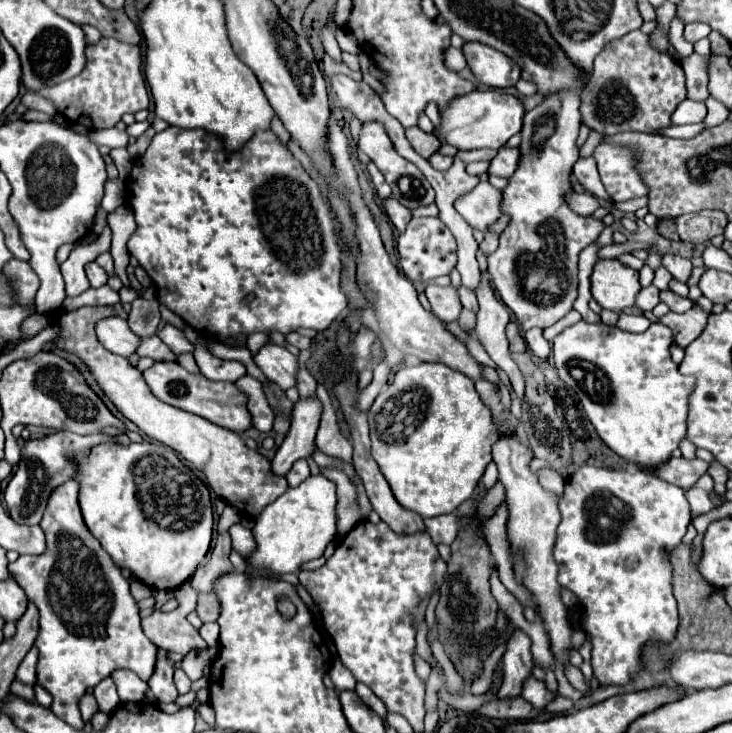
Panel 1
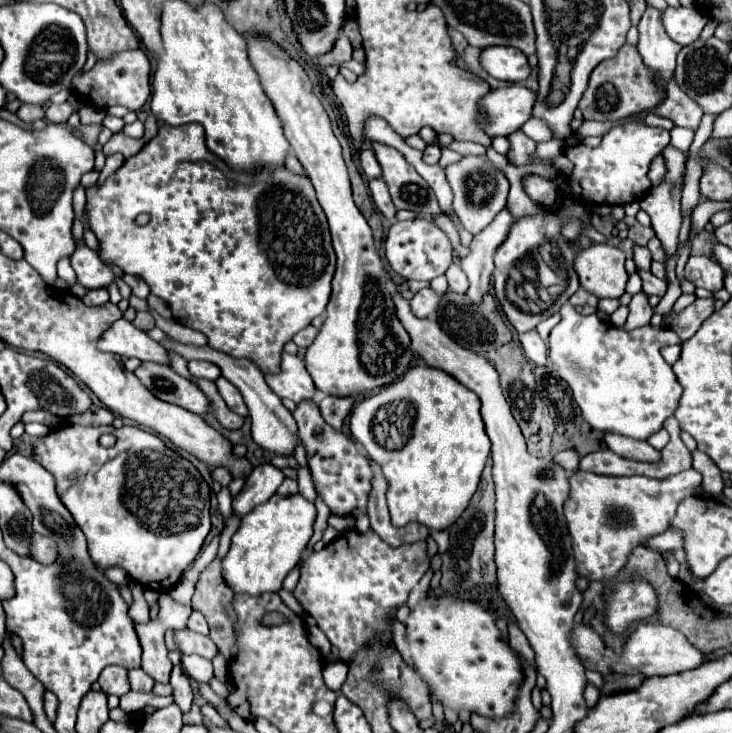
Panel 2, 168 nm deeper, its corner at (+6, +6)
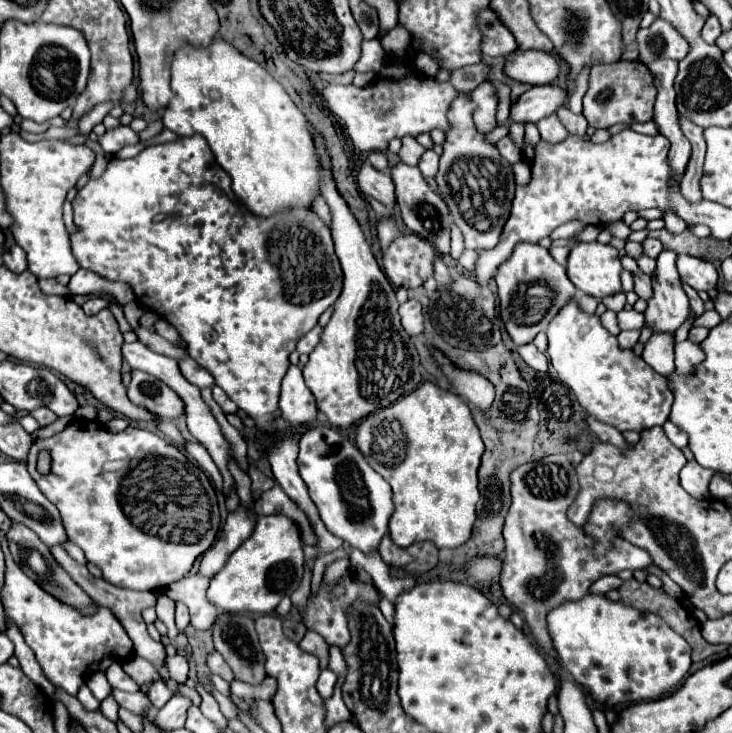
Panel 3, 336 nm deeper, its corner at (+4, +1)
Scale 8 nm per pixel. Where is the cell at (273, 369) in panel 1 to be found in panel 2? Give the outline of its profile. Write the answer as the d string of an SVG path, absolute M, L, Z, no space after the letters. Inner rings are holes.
M281 354L281 368L275 374L265 374L265 382L279 398L291 398L299 404L305 398L313 398L315 384L305 364L295 354Z

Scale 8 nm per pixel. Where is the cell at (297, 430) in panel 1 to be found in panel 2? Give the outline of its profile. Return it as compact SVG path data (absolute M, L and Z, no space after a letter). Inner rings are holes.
M273 464L257 466L245 480L243 490L233 498L233 512L245 516L257 504L269 500L277 492L283 478L285 478L283 472Z

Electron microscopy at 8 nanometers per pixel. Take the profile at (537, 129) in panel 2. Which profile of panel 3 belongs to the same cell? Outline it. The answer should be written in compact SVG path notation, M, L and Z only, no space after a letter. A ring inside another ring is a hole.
M549 115L549 117L541 119L537 123L537 127L539 127L541 139L545 139L549 143L559 143L559 141L563 141L567 137L567 129L561 125L557 115Z

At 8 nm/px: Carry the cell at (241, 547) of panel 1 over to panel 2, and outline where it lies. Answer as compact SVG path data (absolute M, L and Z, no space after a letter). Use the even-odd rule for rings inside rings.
M221 488L221 492L217 494L217 500L219 500L219 512L223 514L223 518L229 518L233 514L233 508L231 508L231 494L227 488Z

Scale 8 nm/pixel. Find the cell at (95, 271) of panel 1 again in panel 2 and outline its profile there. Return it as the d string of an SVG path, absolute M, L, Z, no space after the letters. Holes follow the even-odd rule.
M81 244L73 256L71 256L71 266L77 272L77 282L85 286L87 290L91 288L105 288L113 282L115 274L101 262L99 254Z

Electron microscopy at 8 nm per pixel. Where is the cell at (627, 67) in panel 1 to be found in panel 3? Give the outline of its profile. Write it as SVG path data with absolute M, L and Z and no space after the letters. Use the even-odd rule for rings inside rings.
M615 61L611 65L593 65L589 91L583 97L583 115L593 129L607 129L615 123L645 123L653 117L655 85L651 71L641 61Z

